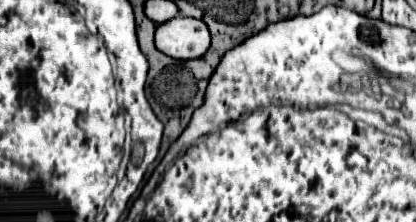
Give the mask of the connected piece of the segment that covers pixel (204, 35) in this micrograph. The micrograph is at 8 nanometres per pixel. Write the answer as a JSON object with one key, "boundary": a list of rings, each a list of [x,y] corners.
{"boundary":[[[176,17],[156,27],[154,43],[164,55],[188,61],[202,57],[210,49],[212,37],[204,21]]]}

